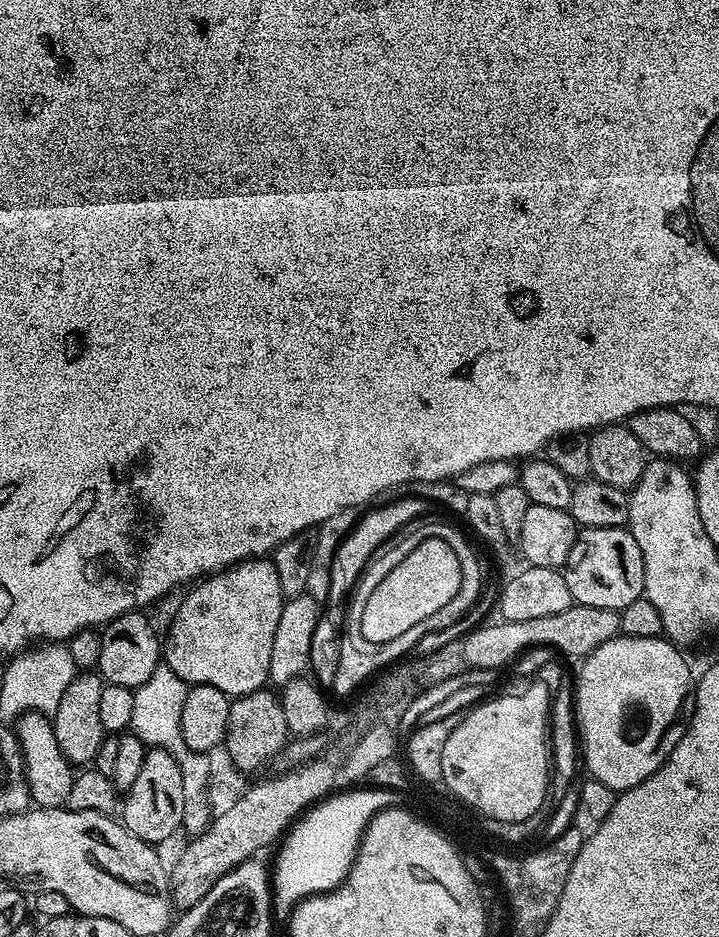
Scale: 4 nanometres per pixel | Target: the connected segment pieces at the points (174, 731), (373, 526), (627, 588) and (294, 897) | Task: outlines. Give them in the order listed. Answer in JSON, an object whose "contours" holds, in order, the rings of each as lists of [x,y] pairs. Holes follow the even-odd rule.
{"contours":[[[[159,666],[146,682],[142,682],[133,691],[133,718],[130,732],[144,745],[153,748],[164,748],[178,762],[182,770],[182,794],[184,795],[183,831],[188,834],[199,834],[208,827],[214,813],[208,802],[208,780],[211,778],[214,765],[202,752],[195,752],[186,746],[182,738],[182,702],[186,702],[189,685],[185,684],[174,670]]],[[[416,498],[407,499],[396,500],[393,504],[386,505],[385,508],[376,508],[373,512],[366,513],[365,516],[363,513],[334,554],[332,581],[328,591],[331,603],[321,611],[320,621],[314,630],[314,642],[310,642],[310,658],[308,659],[311,675],[316,683],[321,686],[332,686],[335,682],[335,675],[340,670],[342,617],[346,611],[344,603],[351,596],[352,587],[356,585],[356,579],[360,576],[360,571],[367,566],[373,554],[391,541],[397,533],[421,519],[421,501]],[[333,602],[336,604],[332,604]]],[[[624,526],[580,528],[562,571],[566,586],[570,586],[570,594],[577,604],[619,612],[644,596],[642,550],[638,550],[634,534]]],[[[349,788],[352,788],[349,792],[337,791],[313,804],[289,827],[283,837],[279,845],[280,853],[276,856],[276,865],[273,863],[270,868],[272,910],[277,921],[287,921],[292,911],[307,896],[319,896],[321,892],[329,892],[338,887],[354,862],[368,823],[379,812],[397,807],[397,793],[388,788]],[[347,836],[353,836],[353,840],[344,840]]]]}

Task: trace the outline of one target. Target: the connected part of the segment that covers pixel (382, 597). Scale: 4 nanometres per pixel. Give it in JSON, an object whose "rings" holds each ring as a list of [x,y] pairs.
{"rings":[[[426,538],[418,542],[418,546],[414,546],[414,550],[410,550],[410,554],[406,554],[406,558],[402,558],[398,566],[374,586],[374,594],[370,594],[366,610],[362,610],[359,639],[365,645],[385,646],[411,627],[422,625],[432,614],[442,610],[446,602],[455,601],[460,596],[458,586],[462,582],[463,570],[454,550],[450,550],[442,538]]]}

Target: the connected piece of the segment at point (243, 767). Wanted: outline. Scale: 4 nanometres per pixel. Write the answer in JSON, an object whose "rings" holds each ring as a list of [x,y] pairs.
{"rings":[[[261,690],[245,696],[237,696],[230,703],[228,729],[224,735],[223,751],[228,751],[230,764],[244,774],[251,774],[267,760],[285,751],[290,740],[286,726],[286,714],[282,714],[279,695],[274,691]]]}

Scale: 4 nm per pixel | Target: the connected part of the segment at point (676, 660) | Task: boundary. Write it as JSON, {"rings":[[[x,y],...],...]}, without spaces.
{"rings":[[[623,634],[616,635],[612,640],[603,642],[587,656],[583,657],[580,673],[574,679],[574,719],[578,725],[578,744],[582,749],[582,764],[588,767],[587,775],[591,779],[605,783],[606,786],[613,789],[617,794],[625,792],[627,788],[638,786],[646,778],[650,778],[650,774],[654,774],[654,770],[658,770],[658,766],[662,766],[662,762],[666,762],[666,758],[670,754],[670,750],[674,750],[676,743],[682,738],[685,728],[688,726],[688,718],[690,715],[690,697],[694,692],[694,676],[692,680],[692,672],[688,669],[688,664],[684,661],[684,656],[679,647],[673,644],[667,638],[655,636],[654,638],[634,638]]]}

